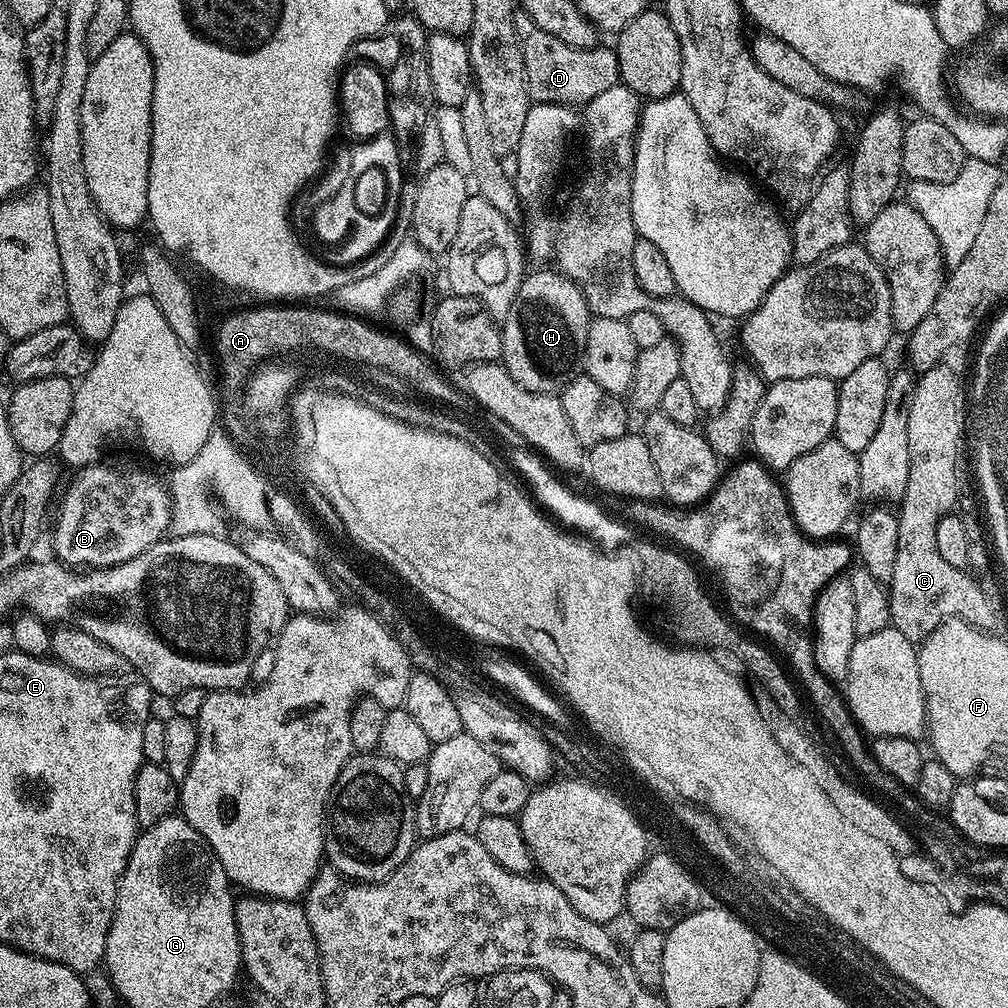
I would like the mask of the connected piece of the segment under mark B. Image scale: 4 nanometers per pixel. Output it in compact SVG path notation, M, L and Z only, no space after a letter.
M104 463L83 465L60 500L52 548L55 559L73 570L130 562L130 558L165 539L172 527L172 497L165 481L163 484L144 468L115 468Z

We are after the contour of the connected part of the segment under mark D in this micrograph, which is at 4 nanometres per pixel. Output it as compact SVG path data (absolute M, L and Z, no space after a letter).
M517 11L514 30L524 59L524 69L528 83L529 101L538 104L562 104L583 106L590 103L602 90L620 83L620 67L615 51L611 47L575 48L566 46L562 38L546 34L525 12Z

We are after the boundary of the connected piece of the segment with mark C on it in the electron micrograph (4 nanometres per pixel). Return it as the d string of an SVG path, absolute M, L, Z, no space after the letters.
M937 366L923 373L917 379L916 392L912 396L912 405L908 411L908 445L910 446L910 478L906 482L904 497L898 502L898 558L894 558L894 574L890 581L890 618L891 627L897 628L906 638L913 642L923 641L938 625L945 620L965 620L979 629L989 624L990 611L984 596L980 595L981 581L975 580L962 568L950 566L950 562L942 562L942 554L938 554L938 546L934 542L934 530L938 530L938 522L949 515L956 504L956 491L960 484L956 481L956 462L958 454L955 449L958 412L956 384L953 369Z

